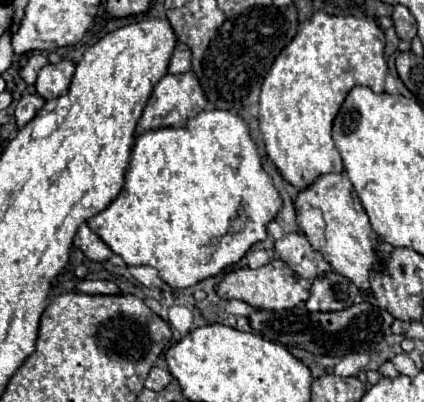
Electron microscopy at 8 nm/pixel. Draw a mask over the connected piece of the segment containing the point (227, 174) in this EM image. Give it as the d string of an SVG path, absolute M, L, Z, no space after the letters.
M215 109L215 111L201 111L199 115L189 119L183 127L161 127L161 129L151 129L151 131L141 133L137 137L135 145L133 145L133 153L131 153L131 159L129 159L129 171L125 175L125 185L123 185L121 193L117 195L117 199L105 211L91 217L87 221L87 225L91 227L93 233L97 233L111 247L113 253L123 257L123 261L127 265L151 265L159 271L161 279L167 285L171 285L173 289L185 289L185 287L197 285L199 281L215 277L227 265L237 263L255 243L263 241L267 237L267 223L279 213L279 209L281 209L281 197L279 197L277 189L273 187L271 177L261 167L261 157L259 157L257 145L253 143L251 135L249 135L247 123L239 115Z

